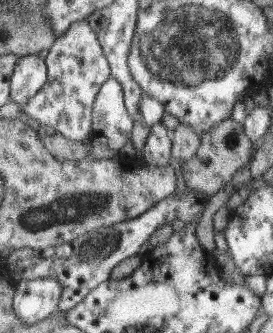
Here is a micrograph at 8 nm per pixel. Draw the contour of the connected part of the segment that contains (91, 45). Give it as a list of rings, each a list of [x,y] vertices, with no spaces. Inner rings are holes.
[[[76,22],[55,41],[46,58],[48,83],[26,104],[18,105],[39,124],[53,127],[71,141],[84,141],[92,136],[95,101],[103,85],[112,76],[107,56],[95,32],[94,23]]]

